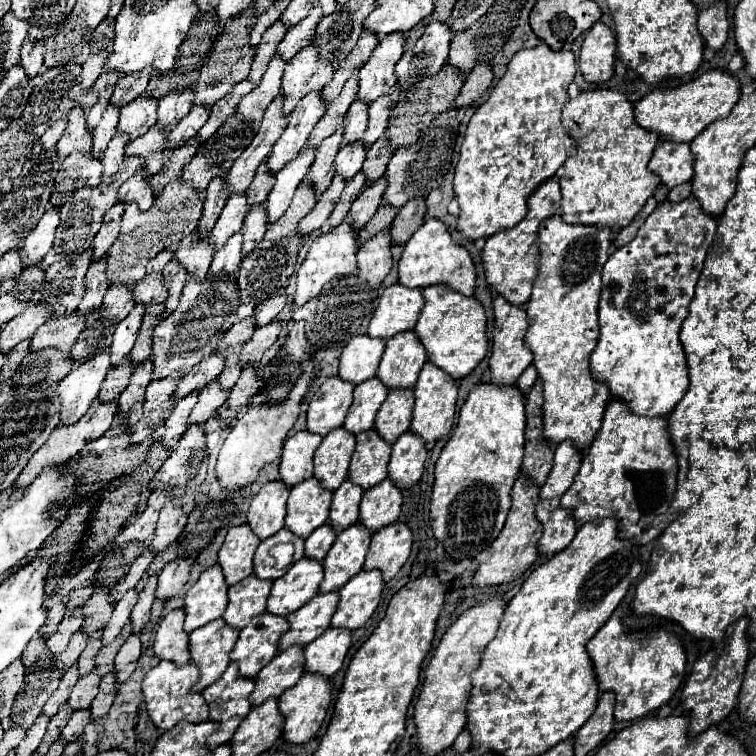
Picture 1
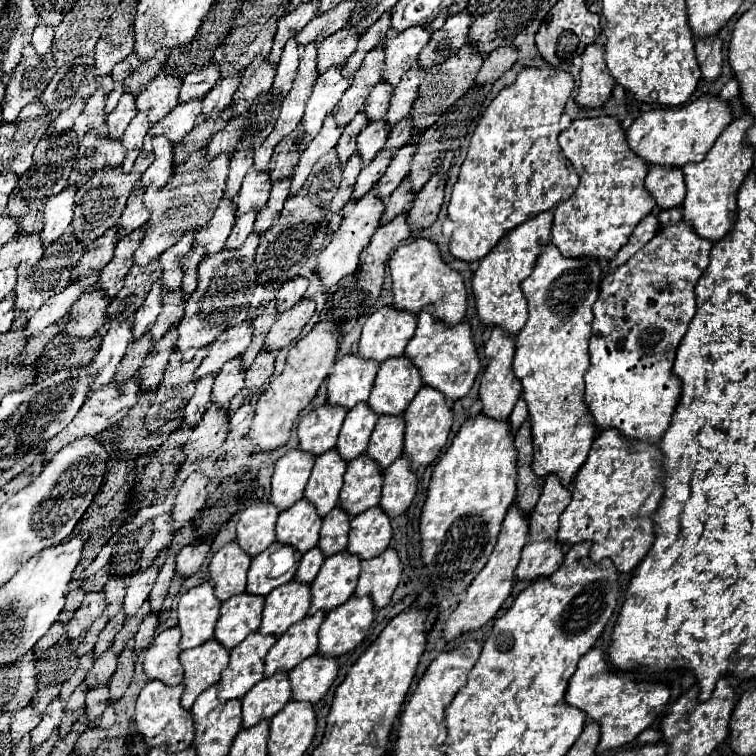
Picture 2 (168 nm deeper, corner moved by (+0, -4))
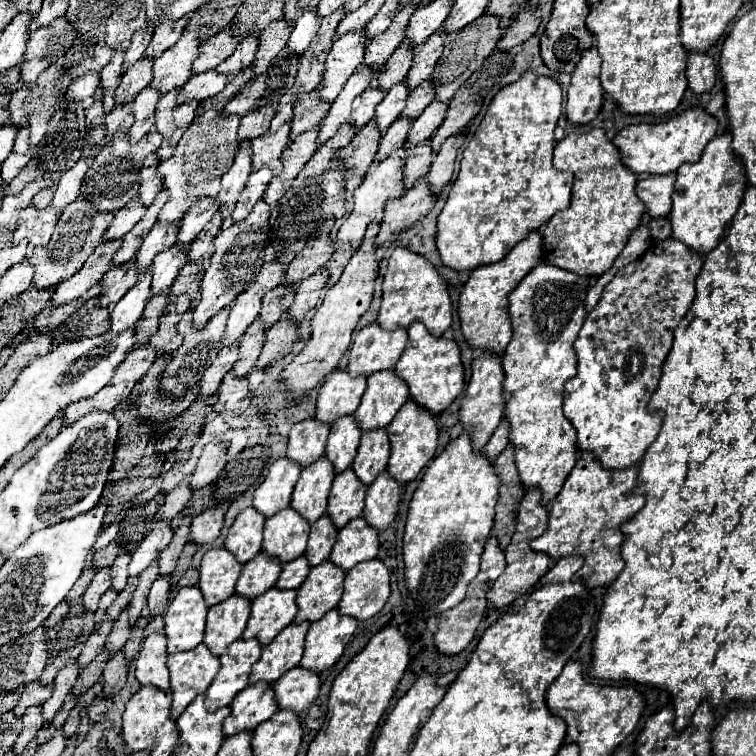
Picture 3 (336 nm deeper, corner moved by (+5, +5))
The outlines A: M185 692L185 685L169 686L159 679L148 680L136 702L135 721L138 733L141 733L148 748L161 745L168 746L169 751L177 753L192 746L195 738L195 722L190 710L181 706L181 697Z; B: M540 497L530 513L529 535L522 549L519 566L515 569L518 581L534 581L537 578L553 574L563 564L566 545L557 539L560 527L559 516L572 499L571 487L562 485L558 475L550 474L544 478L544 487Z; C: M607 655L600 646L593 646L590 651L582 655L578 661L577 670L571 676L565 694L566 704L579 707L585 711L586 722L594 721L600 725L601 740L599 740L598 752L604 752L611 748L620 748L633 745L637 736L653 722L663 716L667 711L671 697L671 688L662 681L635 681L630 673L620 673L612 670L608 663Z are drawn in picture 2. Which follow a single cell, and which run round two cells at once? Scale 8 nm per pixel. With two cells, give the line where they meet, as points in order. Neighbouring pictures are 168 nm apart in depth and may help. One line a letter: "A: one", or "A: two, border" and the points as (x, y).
A: one
B: one
C: one

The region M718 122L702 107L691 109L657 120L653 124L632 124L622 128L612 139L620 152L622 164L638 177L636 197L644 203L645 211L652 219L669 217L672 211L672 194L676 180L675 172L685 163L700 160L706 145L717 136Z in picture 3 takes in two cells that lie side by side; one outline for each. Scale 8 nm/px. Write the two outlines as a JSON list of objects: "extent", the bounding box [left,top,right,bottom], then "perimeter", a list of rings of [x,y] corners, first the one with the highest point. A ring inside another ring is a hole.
[{"extent":[612,107,718,177],"perimeter":[[[702,107],[691,109],[657,120],[653,124],[632,124],[622,128],[612,139],[620,152],[622,164],[636,177],[651,177],[671,174],[685,163],[700,160],[706,145],[717,136],[718,122],[715,116],[707,114]]]},{"extent":[635,174,676,219],"perimeter":[[[676,174],[641,177],[635,186],[636,197],[644,203],[652,219],[669,217]]]}]

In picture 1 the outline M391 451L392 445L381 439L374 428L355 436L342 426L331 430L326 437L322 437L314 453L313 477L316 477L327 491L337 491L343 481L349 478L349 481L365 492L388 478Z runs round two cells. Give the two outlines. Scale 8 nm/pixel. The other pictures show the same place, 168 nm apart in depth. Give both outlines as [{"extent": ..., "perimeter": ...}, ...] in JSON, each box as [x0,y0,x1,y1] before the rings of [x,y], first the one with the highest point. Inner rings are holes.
[{"extent":[313,426,356,491],"perimeter":[[[343,426],[322,437],[314,453],[313,477],[316,477],[324,489],[337,491],[345,481],[355,446],[356,436]]]},{"extent":[347,428,392,491],"perimeter":[[[374,428],[356,436],[356,446],[348,467],[347,478],[363,491],[388,478],[392,445],[379,437]]]}]

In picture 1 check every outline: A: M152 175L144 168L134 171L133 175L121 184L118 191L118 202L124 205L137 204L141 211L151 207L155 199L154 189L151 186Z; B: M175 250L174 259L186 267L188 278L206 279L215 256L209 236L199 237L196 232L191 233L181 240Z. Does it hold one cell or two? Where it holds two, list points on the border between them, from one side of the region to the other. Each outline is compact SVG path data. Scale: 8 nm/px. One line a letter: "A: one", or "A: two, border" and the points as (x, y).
A: one
B: one

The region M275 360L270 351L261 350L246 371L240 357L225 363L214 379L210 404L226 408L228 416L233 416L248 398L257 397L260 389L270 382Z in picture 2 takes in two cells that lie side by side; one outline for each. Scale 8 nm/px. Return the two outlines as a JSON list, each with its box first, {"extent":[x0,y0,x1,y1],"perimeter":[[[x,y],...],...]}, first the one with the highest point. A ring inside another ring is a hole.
[{"extent":[226,350,276,416],"perimeter":[[[261,350],[254,359],[253,364],[246,369],[244,374],[244,387],[240,393],[233,396],[230,405],[226,407],[228,416],[233,416],[250,397],[257,397],[262,387],[266,387],[273,378],[274,362],[276,357],[270,351]]]},{"extent":[210,358,244,408],"perimeter":[[[241,358],[232,359],[221,368],[214,379],[210,395],[210,404],[226,408],[233,400],[233,396],[241,392],[244,387],[243,364]]]}]

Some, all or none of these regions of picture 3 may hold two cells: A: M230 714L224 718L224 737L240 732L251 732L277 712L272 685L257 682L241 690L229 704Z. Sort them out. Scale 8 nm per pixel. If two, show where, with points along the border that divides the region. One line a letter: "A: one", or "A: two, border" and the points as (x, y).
A: one

